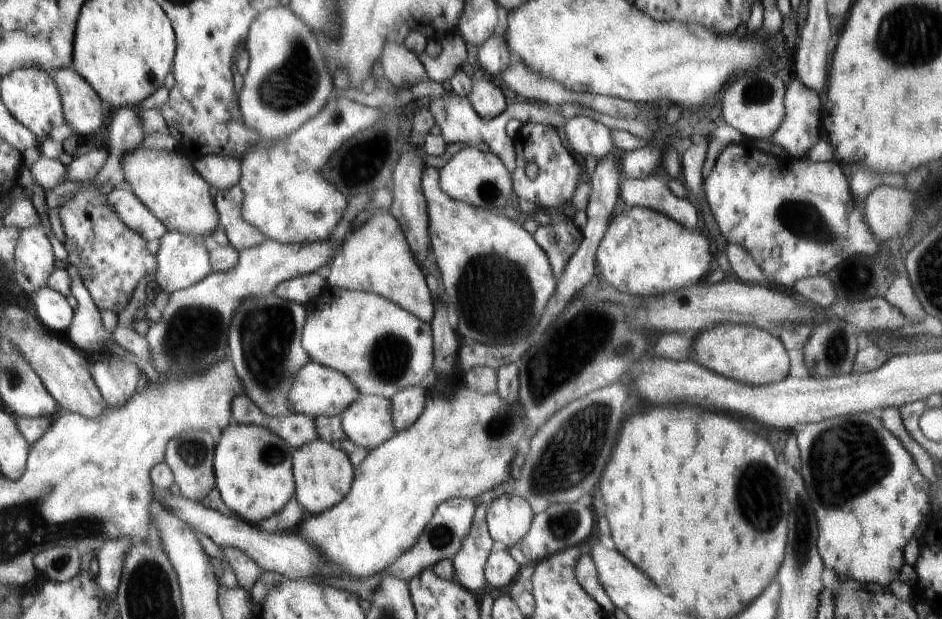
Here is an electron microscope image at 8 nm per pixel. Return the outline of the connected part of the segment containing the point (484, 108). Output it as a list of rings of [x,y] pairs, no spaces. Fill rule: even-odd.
[[[486,74],[472,77],[468,99],[482,120],[495,119],[507,110],[502,92]]]

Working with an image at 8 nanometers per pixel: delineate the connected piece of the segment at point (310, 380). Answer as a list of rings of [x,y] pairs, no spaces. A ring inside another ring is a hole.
[[[310,361],[295,376],[289,393],[288,407],[291,412],[310,415],[313,419],[324,415],[335,417],[342,415],[358,396],[358,388],[344,373]]]

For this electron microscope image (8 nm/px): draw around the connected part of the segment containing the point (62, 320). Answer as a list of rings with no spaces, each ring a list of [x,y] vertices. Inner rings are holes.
[[[48,286],[34,294],[33,300],[44,327],[57,335],[65,336],[73,326],[77,311],[68,302],[68,297]]]

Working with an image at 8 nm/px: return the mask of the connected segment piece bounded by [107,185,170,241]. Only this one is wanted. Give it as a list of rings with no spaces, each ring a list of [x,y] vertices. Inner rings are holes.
[[[125,185],[114,188],[108,195],[108,204],[132,229],[141,233],[146,240],[161,241],[170,232],[169,228],[146,206],[134,189]]]

